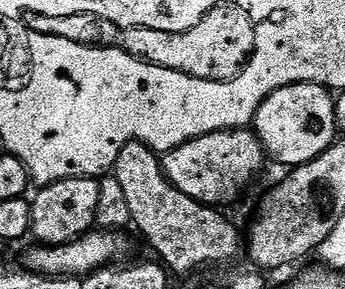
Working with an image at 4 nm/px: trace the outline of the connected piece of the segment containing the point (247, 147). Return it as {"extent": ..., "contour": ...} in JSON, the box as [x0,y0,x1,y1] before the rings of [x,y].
{"extent":[162,129,265,207],"contour":[[[225,129],[223,132],[204,133],[203,136],[185,141],[179,147],[162,156],[164,173],[177,190],[214,207],[233,200],[241,189],[258,173],[265,160],[265,152],[256,134],[249,129]]]}

